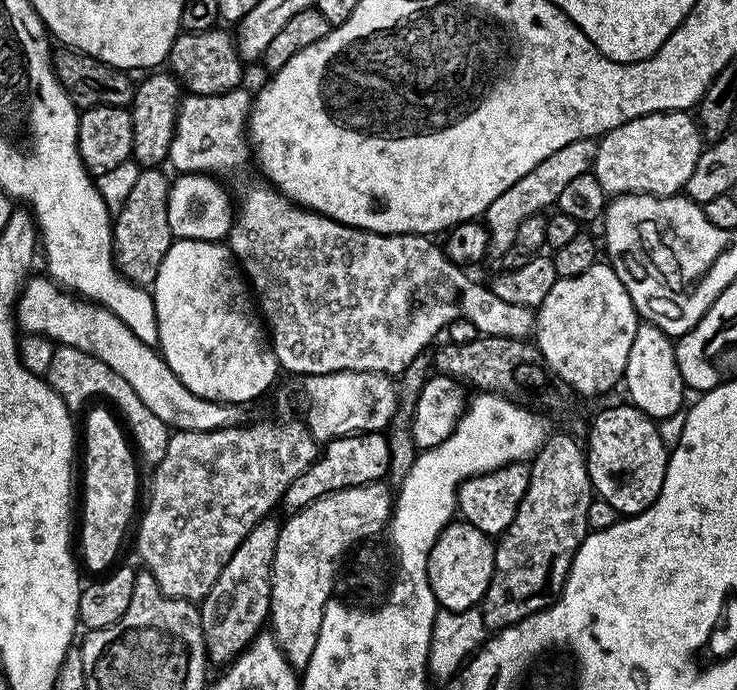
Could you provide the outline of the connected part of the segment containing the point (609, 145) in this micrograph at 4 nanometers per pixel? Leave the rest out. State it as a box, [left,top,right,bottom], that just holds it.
[594,111,702,197]

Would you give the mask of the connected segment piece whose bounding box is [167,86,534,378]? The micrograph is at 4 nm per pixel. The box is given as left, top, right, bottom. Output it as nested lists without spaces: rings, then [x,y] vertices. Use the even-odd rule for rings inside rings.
[[[241,86],[235,88],[234,90],[230,90],[229,92],[223,92],[222,94],[198,94],[197,96],[188,94],[181,99],[180,102],[180,109],[176,112],[176,133],[174,134],[174,138],[170,142],[170,150],[168,151],[168,159],[167,163],[169,165],[173,164],[174,167],[177,169],[175,170],[177,173],[183,174],[185,172],[202,172],[205,174],[215,174],[217,177],[223,178],[225,181],[228,180],[236,180],[236,184],[240,188],[244,188],[240,192],[240,200],[238,196],[238,203],[235,205],[234,208],[234,223],[232,225],[232,229],[228,232],[226,237],[226,243],[229,248],[232,249],[233,256],[236,257],[249,285],[251,291],[254,293],[254,299],[258,305],[258,311],[262,317],[263,323],[266,325],[267,331],[270,333],[270,343],[272,349],[274,350],[274,354],[276,355],[276,362],[277,365],[281,369],[284,368],[288,372],[297,372],[300,378],[306,376],[325,376],[326,374],[330,374],[331,372],[383,372],[385,374],[402,374],[409,368],[415,360],[421,355],[420,351],[423,350],[424,347],[427,346],[428,343],[431,342],[432,339],[435,338],[436,335],[443,333],[445,329],[447,329],[448,324],[450,322],[454,322],[458,318],[466,318],[470,322],[474,322],[474,326],[476,327],[477,333],[486,335],[486,336],[509,336],[510,338],[518,338],[519,340],[523,340],[525,338],[531,337],[534,332],[534,312],[533,309],[530,308],[523,308],[522,306],[514,306],[510,302],[502,302],[502,298],[498,298],[493,292],[491,292],[487,287],[484,288],[480,284],[475,284],[474,281],[471,280],[470,277],[467,276],[465,269],[458,264],[451,264],[451,262],[444,257],[444,250],[443,247],[439,243],[431,244],[433,241],[426,236],[383,236],[382,234],[378,234],[377,232],[367,232],[366,230],[362,230],[361,228],[351,228],[350,226],[346,226],[345,224],[340,224],[336,220],[332,220],[329,216],[321,216],[318,212],[312,212],[308,208],[301,208],[299,204],[296,204],[292,200],[288,200],[284,197],[284,195],[280,192],[280,189],[269,184],[267,180],[261,178],[259,175],[252,176],[248,180],[248,164],[250,168],[250,145],[248,143],[248,113],[252,107],[253,97],[250,95],[248,96],[248,92],[246,90],[247,87]]]

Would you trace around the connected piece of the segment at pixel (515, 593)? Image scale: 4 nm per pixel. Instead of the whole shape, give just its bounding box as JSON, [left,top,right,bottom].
[482,434,593,629]

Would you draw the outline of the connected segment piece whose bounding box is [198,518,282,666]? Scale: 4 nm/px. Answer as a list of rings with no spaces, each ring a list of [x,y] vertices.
[[[265,518],[242,538],[238,550],[222,566],[218,582],[210,586],[210,594],[199,601],[200,621],[204,631],[204,651],[207,659],[227,666],[251,645],[261,631],[260,623],[267,621],[272,606],[272,563],[280,537],[281,521]]]

